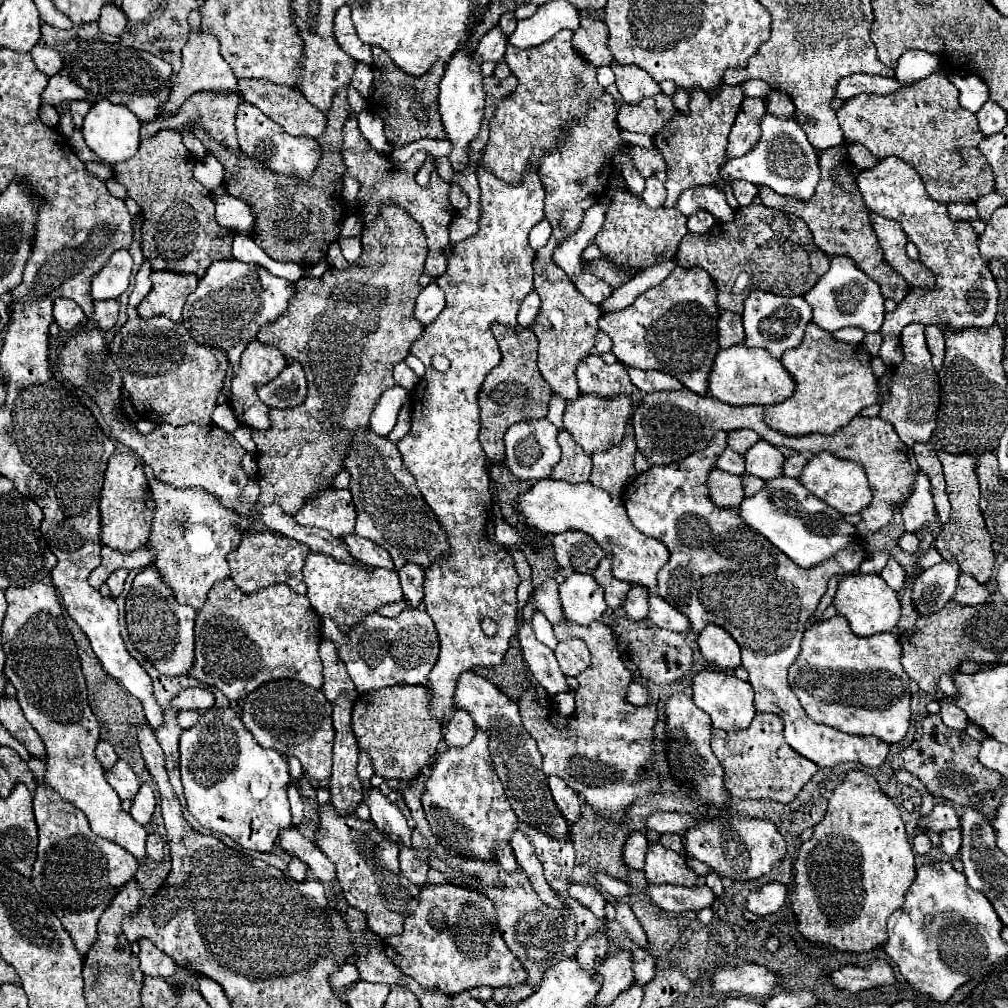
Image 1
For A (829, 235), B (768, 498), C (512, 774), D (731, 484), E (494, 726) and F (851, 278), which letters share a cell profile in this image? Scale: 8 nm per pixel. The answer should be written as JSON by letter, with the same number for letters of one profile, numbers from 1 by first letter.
{"A":1,"B":2,"C":3,"D":4,"E":3,"F":5}

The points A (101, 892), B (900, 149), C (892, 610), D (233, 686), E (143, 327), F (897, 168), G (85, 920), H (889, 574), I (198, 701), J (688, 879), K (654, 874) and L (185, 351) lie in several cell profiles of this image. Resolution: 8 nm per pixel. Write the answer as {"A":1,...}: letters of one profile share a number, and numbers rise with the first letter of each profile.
{"A":1,"B":2,"C":3,"D":4,"E":5,"F":6,"G":1,"H":7,"I":8,"J":9,"K":9,"L":5}

